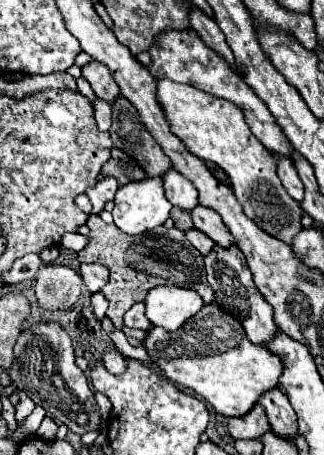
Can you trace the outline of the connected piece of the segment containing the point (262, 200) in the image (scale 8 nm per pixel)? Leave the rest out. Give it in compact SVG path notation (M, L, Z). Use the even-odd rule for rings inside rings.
M170 79L156 81L156 101L164 111L170 131L184 143L184 147L198 159L212 161L224 169L224 173L230 177L234 197L242 205L246 217L284 243L292 241L292 237L300 233L300 219L304 211L282 187L276 173L274 155L252 135L240 107L236 107L232 101L174 83Z

